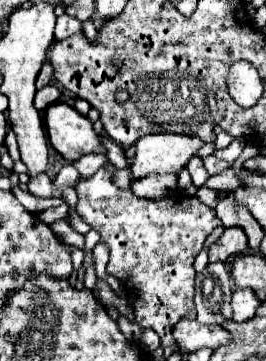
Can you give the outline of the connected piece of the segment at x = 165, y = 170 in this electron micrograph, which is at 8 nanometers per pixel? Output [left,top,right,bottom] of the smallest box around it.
[132,134,204,178]

